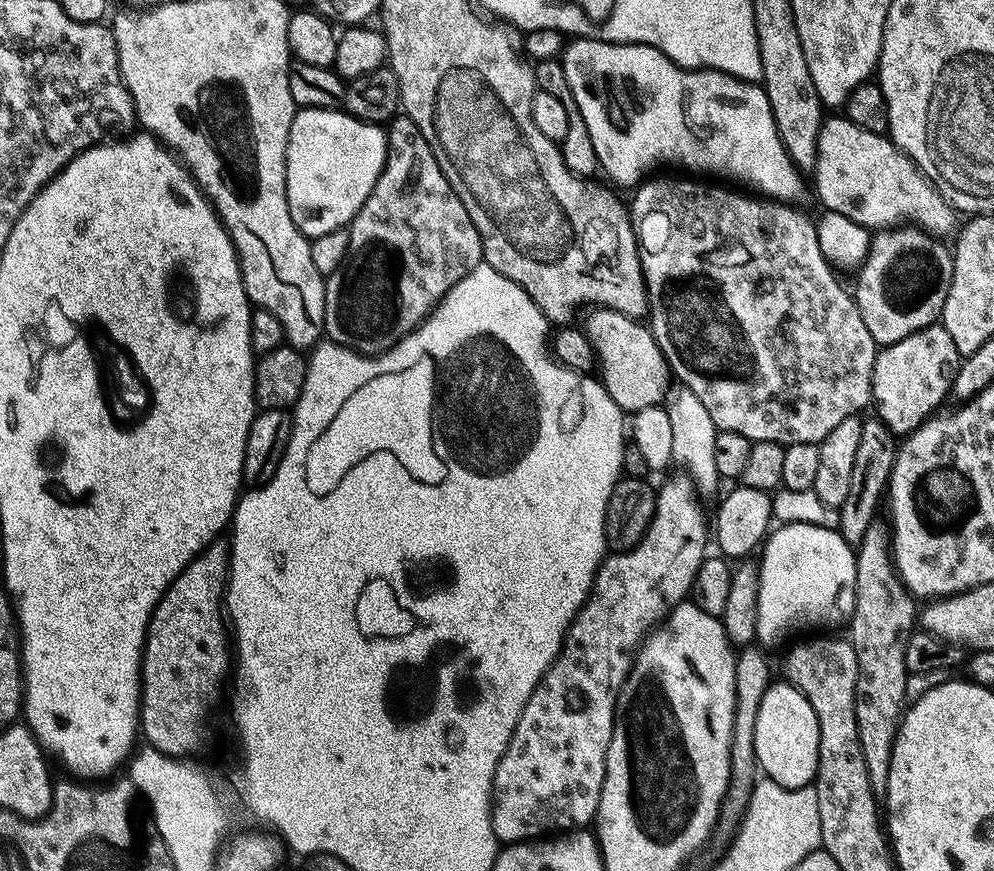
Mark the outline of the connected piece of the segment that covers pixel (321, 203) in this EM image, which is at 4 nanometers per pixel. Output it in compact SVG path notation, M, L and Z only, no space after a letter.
M302 108L296 113L290 126L290 138L286 146L286 198L290 206L290 218L294 218L294 226L304 236L315 238L322 234L330 234L334 230L351 225L352 219L358 214L358 210L366 202L366 198L374 190L378 178L384 169L384 163L388 157L388 138L385 129L378 124L368 124L365 120L359 120L350 115L349 112L334 108Z

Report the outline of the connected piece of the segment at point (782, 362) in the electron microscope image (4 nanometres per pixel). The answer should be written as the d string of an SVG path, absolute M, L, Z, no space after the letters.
M696 178L652 179L645 179L631 193L633 196L632 204L630 203L630 215L634 221L640 253L640 269L644 271L644 283L648 286L652 337L655 338L671 375L673 372L679 383L685 384L687 388L694 390L694 394L698 394L698 402L706 406L717 429L721 432L742 434L747 440L758 443L776 443L783 446L798 442L821 444L826 434L830 434L830 430L835 430L840 423L846 422L846 418L860 416L863 408L869 407L872 399L872 375L878 345L870 330L866 330L866 322L862 322L862 314L858 310L853 293L849 289L847 292L836 281L837 273L823 256L813 217L799 212L791 203L773 202L771 199L757 198L752 194L743 196L740 192L719 188L716 185L719 183L716 182L699 184L696 181L699 179Z

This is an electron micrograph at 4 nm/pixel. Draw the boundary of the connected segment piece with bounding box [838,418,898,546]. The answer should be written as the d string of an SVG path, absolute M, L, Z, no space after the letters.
M879 418L871 419L865 419L862 423L862 435L854 458L854 474L850 481L850 491L846 502L842 502L838 510L840 537L853 546L860 545L862 538L866 538L866 530L870 530L870 526L877 523L876 511L882 508L898 447L897 437L892 435L891 430Z

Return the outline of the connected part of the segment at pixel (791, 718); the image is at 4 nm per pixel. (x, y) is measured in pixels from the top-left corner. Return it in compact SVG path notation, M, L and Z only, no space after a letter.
M787 682L769 684L762 698L762 706L758 706L758 722L754 726L754 750L759 771L776 782L778 786L800 788L811 785L816 779L819 741L820 731L818 718L814 714L814 706L806 702L806 698L793 684Z

